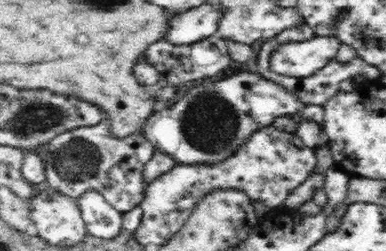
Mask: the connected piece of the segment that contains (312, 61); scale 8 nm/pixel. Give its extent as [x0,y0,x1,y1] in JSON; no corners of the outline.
[268,36,342,77]

